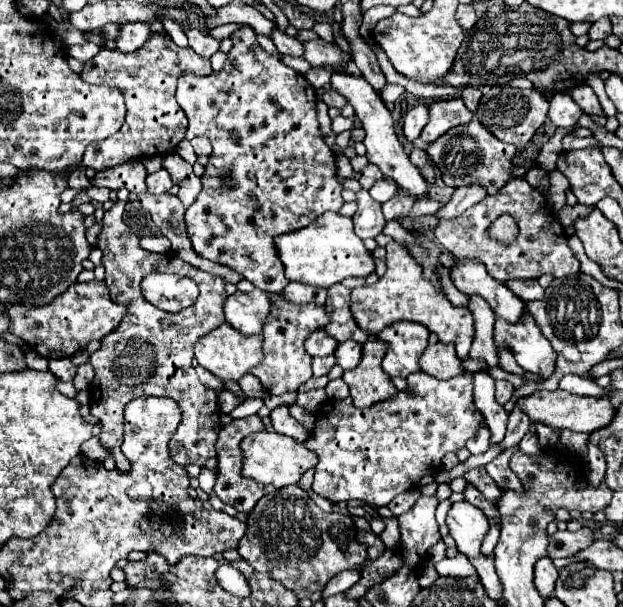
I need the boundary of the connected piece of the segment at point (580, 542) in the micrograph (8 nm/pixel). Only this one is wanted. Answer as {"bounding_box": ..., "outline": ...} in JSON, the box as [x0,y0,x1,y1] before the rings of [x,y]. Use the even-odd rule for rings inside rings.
{"bounding_box":[548,528,592,558],"outline":[[[582,528],[578,532],[556,532],[552,536],[548,536],[550,544],[548,544],[548,556],[554,558],[568,558],[574,556],[578,550],[590,546],[592,542],[592,530],[590,528]]]}

